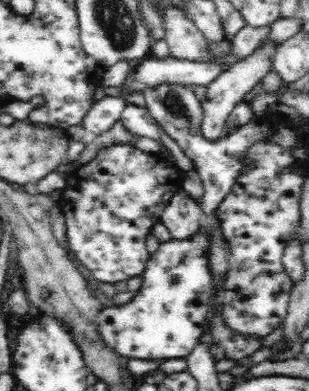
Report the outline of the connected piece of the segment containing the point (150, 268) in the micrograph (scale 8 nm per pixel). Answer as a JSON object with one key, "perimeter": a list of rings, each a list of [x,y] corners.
{"perimeter":[[[205,232],[191,236],[189,239],[170,239],[161,244],[159,251],[150,256],[145,271],[142,273],[142,286],[136,291],[133,299],[126,304],[103,306],[98,315],[98,328],[103,341],[112,347],[125,359],[135,358],[142,360],[166,360],[173,357],[187,357],[193,347],[197,345],[205,323],[212,321],[212,344],[211,353],[217,359],[241,359],[252,355],[260,349],[261,344],[257,338],[246,338],[243,335],[235,334],[233,330],[225,327],[221,320],[220,311],[215,316],[211,312],[211,295],[213,295],[213,280],[209,274],[207,264],[207,253],[209,253],[209,240]]]}

